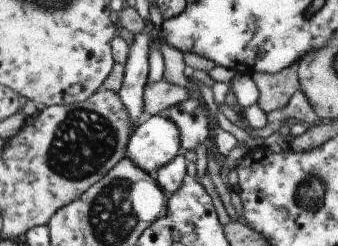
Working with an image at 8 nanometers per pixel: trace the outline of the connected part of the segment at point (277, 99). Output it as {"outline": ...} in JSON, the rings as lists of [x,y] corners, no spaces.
{"outline":[[[295,62],[272,75],[258,72],[250,74],[258,90],[256,103],[266,114],[276,108],[283,108],[291,95],[299,89],[297,67],[298,63]]]}

